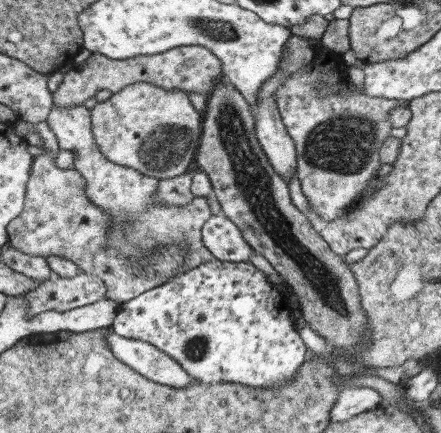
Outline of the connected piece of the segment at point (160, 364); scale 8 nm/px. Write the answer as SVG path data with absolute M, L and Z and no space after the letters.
M112 330L106 333L106 342L118 360L149 381L175 389L184 388L191 381L177 361L150 343L121 337Z

